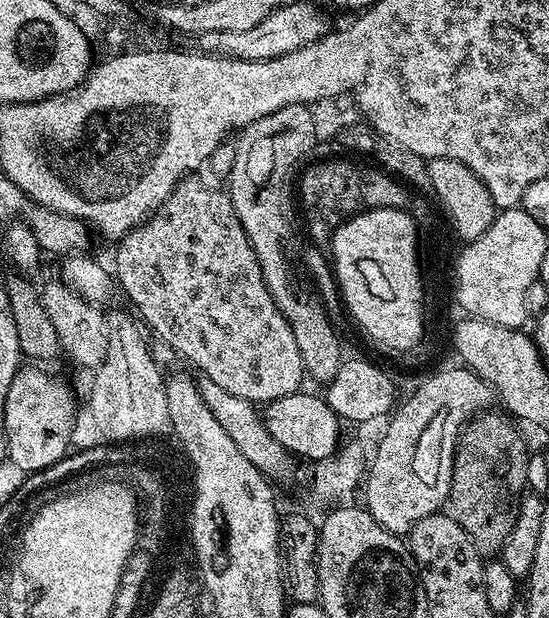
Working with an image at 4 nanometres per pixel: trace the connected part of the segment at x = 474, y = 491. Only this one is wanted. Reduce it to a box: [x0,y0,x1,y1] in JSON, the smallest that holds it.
[449,412,530,558]

